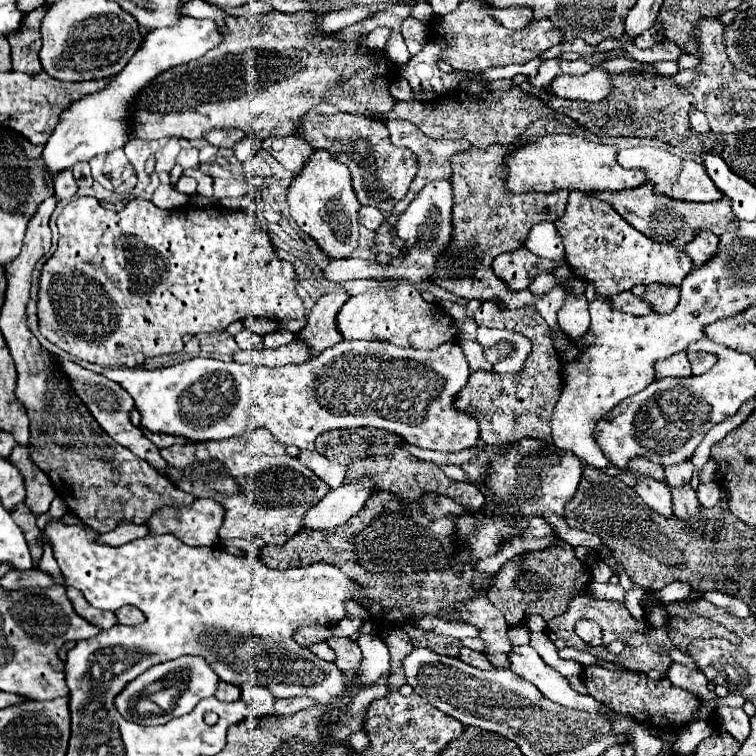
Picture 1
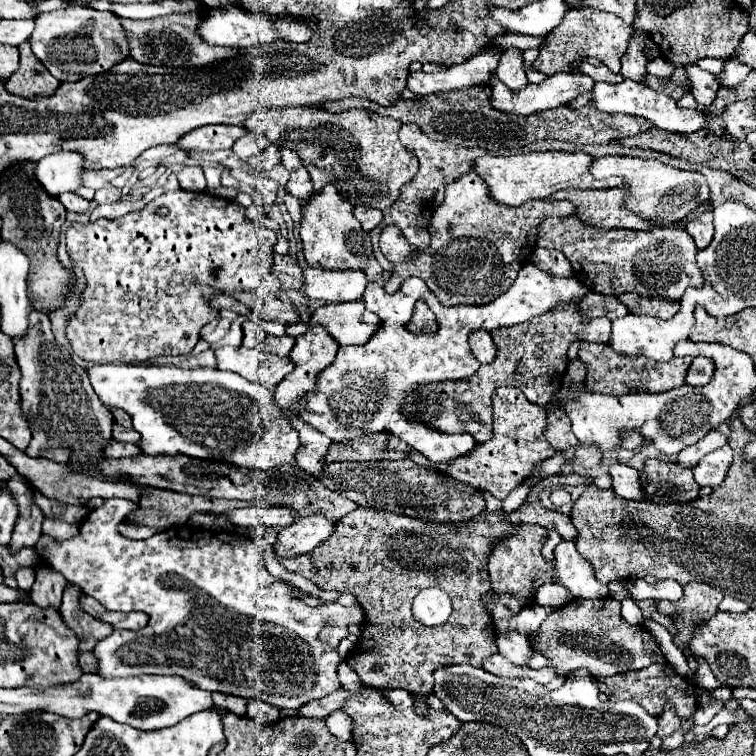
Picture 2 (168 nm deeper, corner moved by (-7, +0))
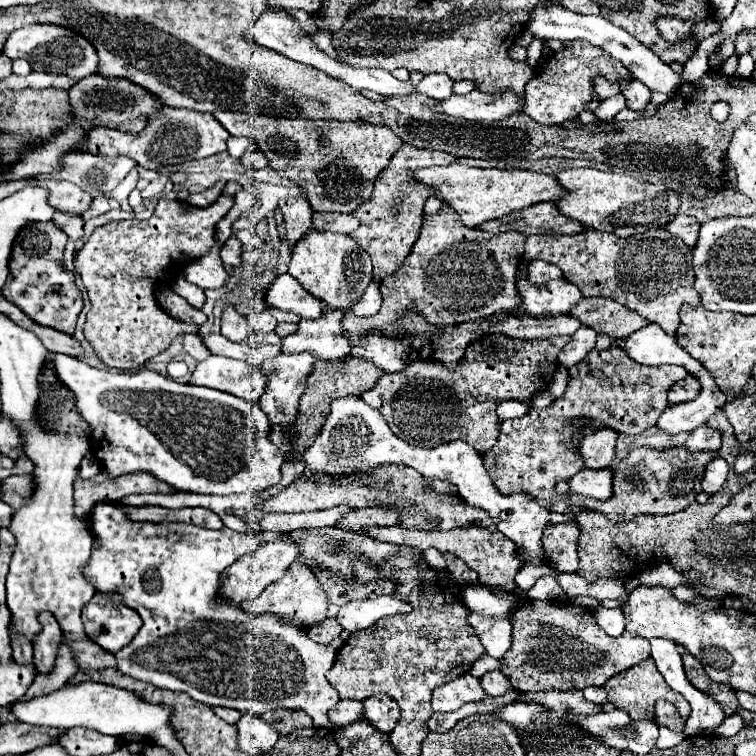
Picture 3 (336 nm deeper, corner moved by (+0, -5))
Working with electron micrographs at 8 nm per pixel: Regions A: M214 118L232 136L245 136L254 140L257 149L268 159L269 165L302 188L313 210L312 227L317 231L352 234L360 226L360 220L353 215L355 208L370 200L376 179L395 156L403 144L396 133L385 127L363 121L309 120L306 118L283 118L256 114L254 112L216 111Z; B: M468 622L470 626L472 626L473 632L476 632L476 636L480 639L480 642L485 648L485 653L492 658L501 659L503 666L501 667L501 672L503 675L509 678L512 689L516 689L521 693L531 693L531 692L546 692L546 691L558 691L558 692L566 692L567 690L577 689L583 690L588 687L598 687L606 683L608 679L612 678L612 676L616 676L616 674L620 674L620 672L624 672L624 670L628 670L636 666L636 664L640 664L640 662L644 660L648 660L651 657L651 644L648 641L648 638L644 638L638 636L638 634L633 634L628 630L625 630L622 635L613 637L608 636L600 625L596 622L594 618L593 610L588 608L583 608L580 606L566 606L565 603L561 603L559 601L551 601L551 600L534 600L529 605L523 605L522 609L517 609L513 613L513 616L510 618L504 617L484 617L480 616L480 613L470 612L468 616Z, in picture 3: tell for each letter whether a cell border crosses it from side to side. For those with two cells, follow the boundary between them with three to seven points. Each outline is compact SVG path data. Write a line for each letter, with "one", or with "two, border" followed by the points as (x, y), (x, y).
A: two, border (313, 213), (329, 211), (352, 213)
B: two, border (509, 618), (511, 624), (511, 645), (505, 656), (501, 659)

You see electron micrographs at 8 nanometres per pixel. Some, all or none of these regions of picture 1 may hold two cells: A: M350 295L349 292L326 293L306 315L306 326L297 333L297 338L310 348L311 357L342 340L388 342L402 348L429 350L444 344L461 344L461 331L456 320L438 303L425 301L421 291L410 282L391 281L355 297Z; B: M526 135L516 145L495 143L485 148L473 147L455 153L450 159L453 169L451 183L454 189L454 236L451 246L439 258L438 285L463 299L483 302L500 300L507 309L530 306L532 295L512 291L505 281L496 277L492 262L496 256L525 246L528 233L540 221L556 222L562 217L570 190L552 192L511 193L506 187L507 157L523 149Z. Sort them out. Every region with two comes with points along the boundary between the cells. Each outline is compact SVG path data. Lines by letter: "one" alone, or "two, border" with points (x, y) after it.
A: two, border (351, 296), (336, 313), (337, 330), (344, 339)
B: one

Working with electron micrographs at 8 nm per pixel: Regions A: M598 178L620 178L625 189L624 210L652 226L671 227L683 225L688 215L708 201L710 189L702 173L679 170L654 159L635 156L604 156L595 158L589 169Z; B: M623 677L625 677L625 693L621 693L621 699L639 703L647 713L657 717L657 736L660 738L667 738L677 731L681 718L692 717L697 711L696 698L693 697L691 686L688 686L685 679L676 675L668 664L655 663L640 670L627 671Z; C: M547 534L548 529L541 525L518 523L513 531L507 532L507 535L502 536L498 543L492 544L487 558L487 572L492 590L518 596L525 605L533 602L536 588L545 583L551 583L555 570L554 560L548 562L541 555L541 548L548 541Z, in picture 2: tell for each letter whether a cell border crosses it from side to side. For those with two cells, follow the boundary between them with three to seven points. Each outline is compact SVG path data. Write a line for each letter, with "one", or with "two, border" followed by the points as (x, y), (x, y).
A: one
B: two, border (658, 718), (663, 704), (668, 699), (672, 702), (675, 712), (680, 718)
C: one

